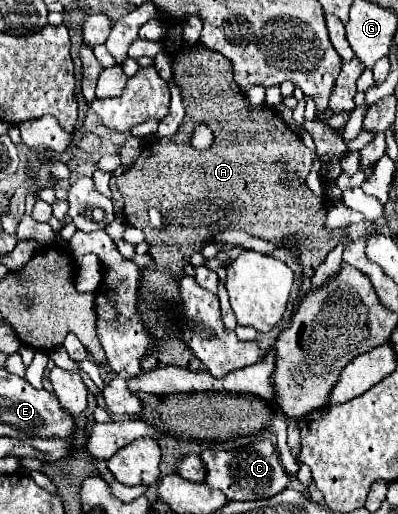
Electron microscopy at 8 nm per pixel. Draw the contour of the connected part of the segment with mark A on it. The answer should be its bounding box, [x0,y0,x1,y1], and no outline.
[116,45,346,371]

